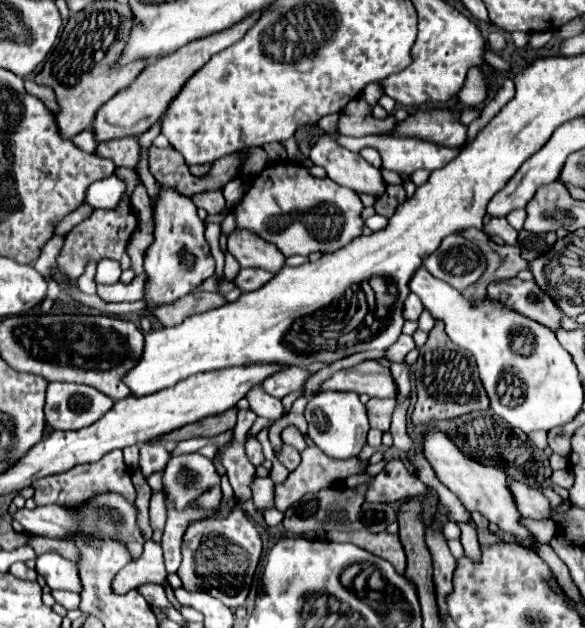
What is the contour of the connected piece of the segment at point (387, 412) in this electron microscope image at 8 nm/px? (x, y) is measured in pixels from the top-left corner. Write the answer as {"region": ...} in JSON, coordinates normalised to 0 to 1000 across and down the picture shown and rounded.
{"region":[[[632,634],[629,643],[626,643],[629,666],[632,666],[632,678],[660,688],[667,682],[667,669],[670,669],[674,646],[677,646],[677,637],[670,637],[670,634],[660,634],[660,637]]]}

